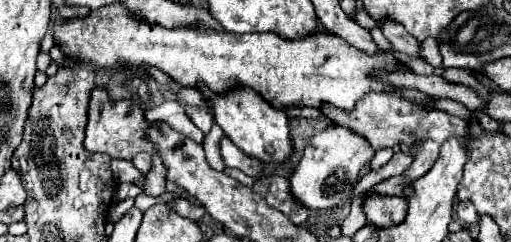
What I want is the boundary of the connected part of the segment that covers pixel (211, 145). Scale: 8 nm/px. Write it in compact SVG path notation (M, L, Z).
M213 124L211 132L205 136L203 140L203 148L205 148L205 156L207 156L207 162L215 168L215 170L225 170L225 164L221 160L221 154L219 154L219 140L223 138L223 130Z

